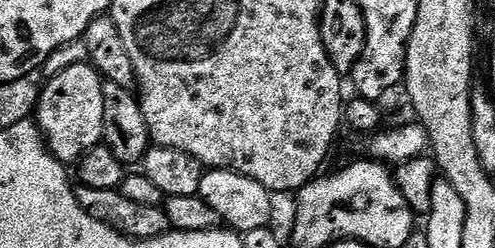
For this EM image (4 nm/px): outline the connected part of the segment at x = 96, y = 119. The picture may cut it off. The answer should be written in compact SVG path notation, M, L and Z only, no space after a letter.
M87 61L59 70L45 81L34 111L34 122L44 135L49 152L58 161L65 164L79 163L80 157L90 152L90 148L103 143L104 84L100 73Z

